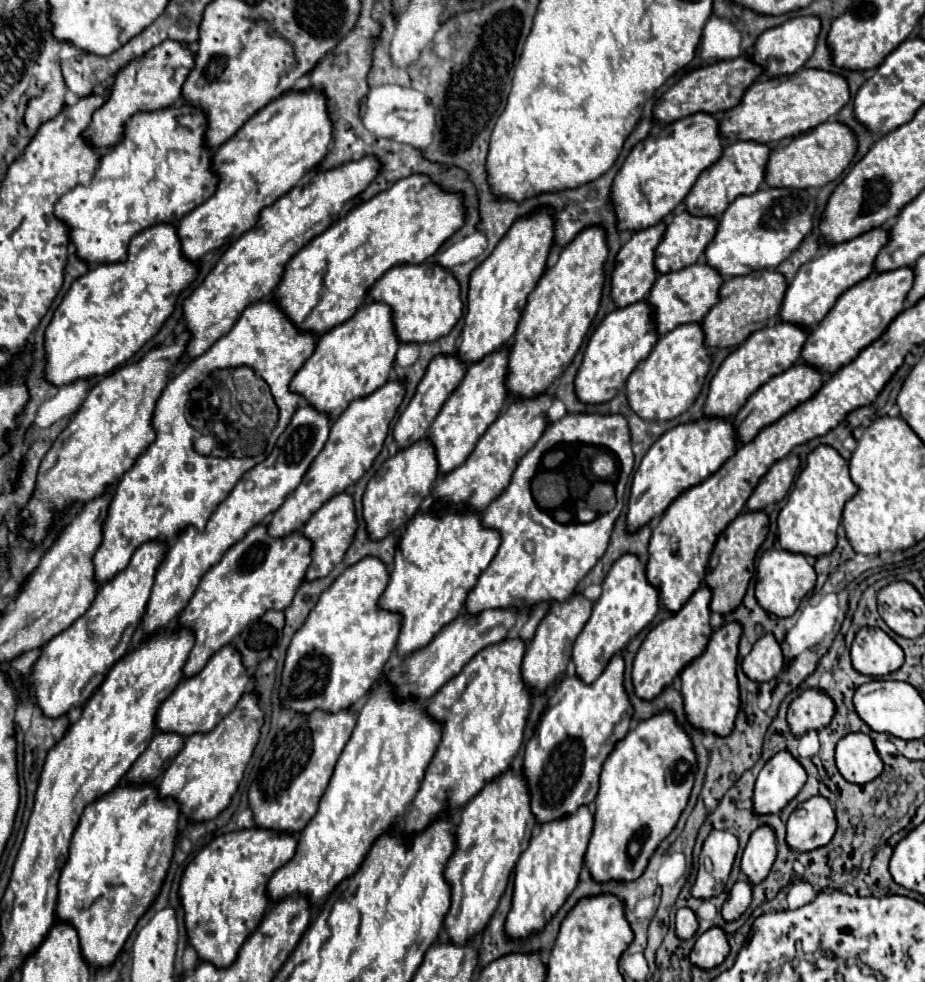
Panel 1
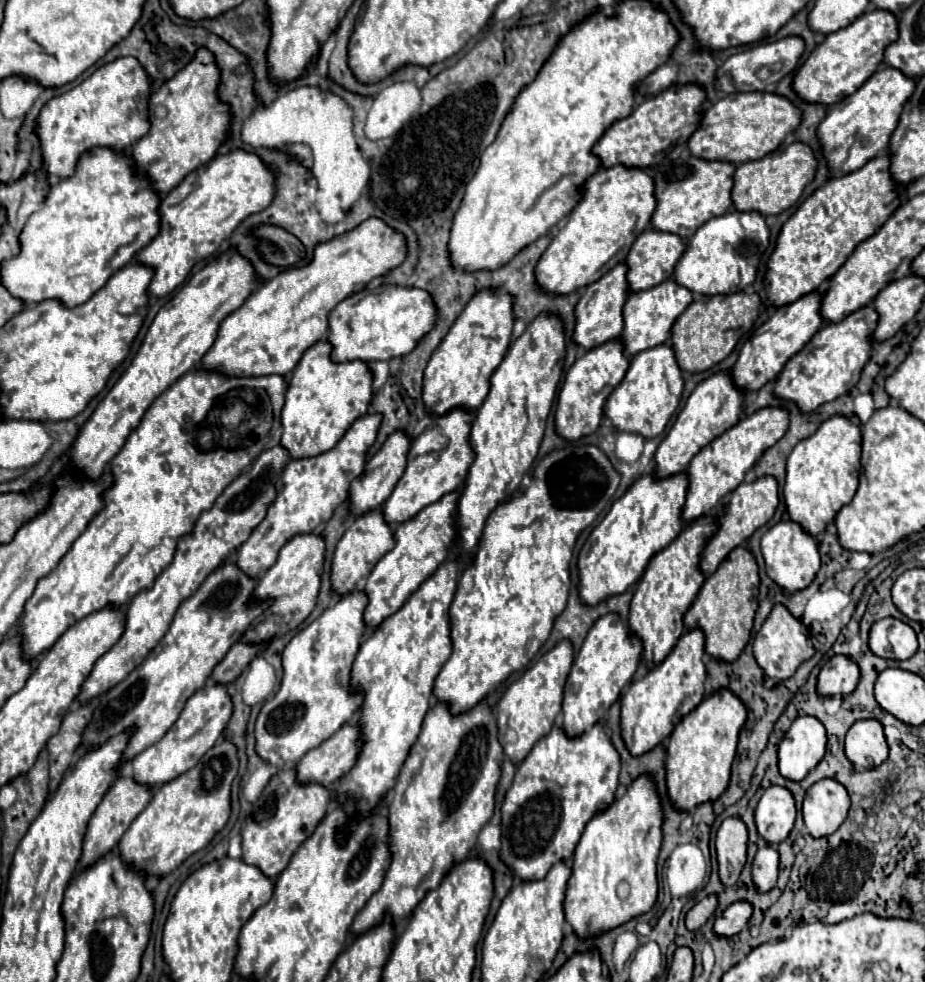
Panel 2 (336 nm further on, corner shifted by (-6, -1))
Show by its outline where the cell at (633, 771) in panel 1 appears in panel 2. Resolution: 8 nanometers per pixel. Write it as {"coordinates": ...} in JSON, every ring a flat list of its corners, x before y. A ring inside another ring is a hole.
{"coordinates":[[649,775,637,777,621,799,587,823,571,859,571,877,563,901,565,921,581,941,611,931,655,905,661,823,661,801],[619,883,629,885,629,895,623,899,617,895]]}

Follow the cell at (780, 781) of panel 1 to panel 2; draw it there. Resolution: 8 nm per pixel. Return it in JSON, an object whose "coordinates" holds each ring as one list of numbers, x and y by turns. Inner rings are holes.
{"coordinates":[[797,717,779,745,779,771,783,777,801,781,825,753,827,735,817,717]]}

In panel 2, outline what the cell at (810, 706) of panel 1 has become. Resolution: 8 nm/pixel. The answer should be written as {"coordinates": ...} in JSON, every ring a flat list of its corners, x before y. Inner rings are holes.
{"coordinates":[[833,655,819,671,817,689,821,695,849,695,859,683,859,667,847,655]]}

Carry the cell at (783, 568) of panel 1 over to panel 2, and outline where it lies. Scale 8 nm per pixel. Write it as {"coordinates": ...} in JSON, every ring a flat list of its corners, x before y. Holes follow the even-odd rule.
{"coordinates":[[779,521,771,529,767,529,767,533,761,537,761,553,767,565,767,575,789,593,805,589,813,581,821,565,815,537,803,531,803,527,795,521]]}

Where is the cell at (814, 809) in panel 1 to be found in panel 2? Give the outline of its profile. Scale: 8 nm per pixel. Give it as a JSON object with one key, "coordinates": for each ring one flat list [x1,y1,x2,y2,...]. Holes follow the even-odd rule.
{"coordinates":[[821,779,811,785,803,801,805,827,813,837,825,837,837,831,849,811,847,789,835,779]]}

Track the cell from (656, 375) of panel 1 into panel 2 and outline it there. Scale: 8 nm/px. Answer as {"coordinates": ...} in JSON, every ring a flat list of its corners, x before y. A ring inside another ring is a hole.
{"coordinates":[[657,345,653,349,637,353,631,359,623,381,607,397,603,415,611,419,611,425,617,431,637,433,645,439,653,439,663,433,665,425,675,413,681,399,681,391,683,391,683,379,673,349,669,345]]}

